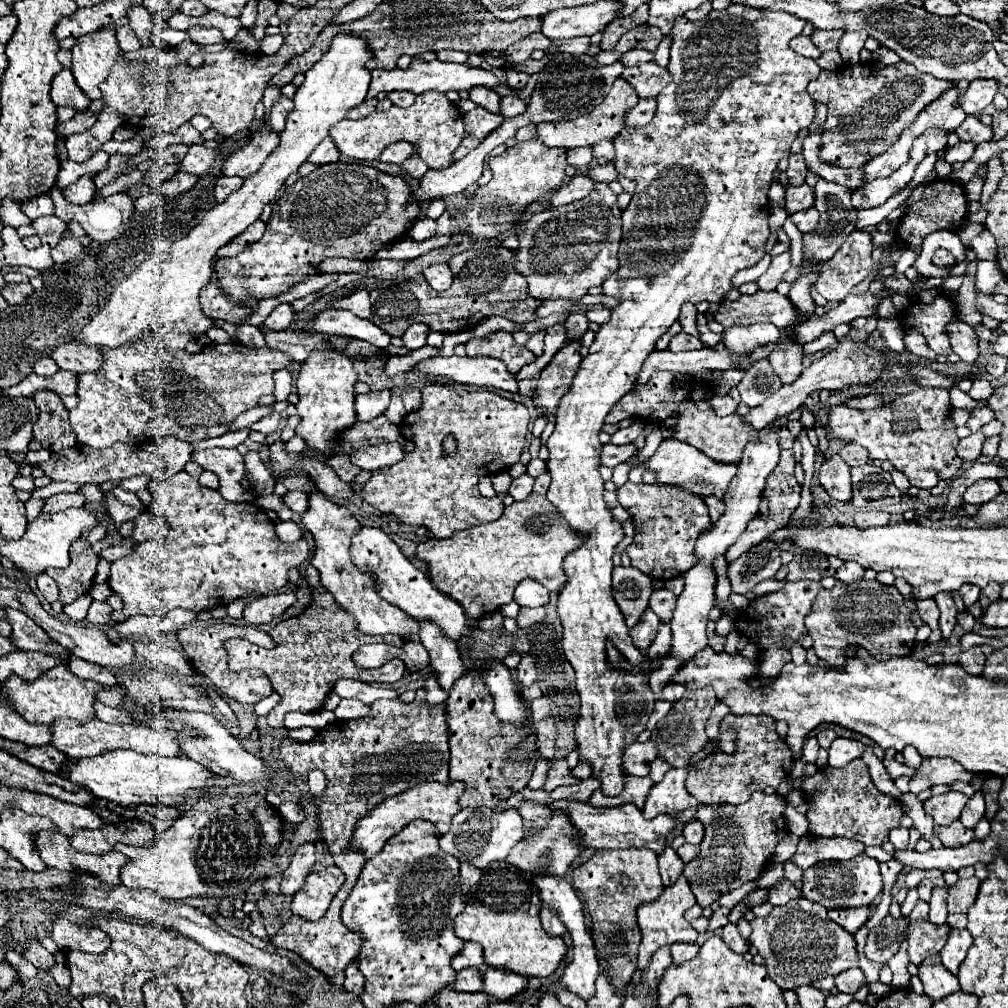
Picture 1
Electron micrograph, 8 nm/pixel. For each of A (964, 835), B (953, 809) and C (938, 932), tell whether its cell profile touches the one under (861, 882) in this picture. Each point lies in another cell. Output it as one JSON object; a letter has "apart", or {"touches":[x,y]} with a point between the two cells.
{"A":"apart","B":"apart","C":"apart"}

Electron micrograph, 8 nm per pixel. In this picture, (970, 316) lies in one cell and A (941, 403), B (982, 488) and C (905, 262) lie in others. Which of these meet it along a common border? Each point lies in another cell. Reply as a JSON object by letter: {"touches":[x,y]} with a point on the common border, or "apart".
{"A":"apart","B":"apart","C":"apart"}

